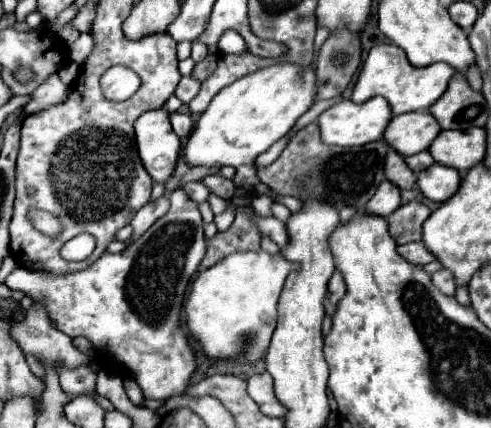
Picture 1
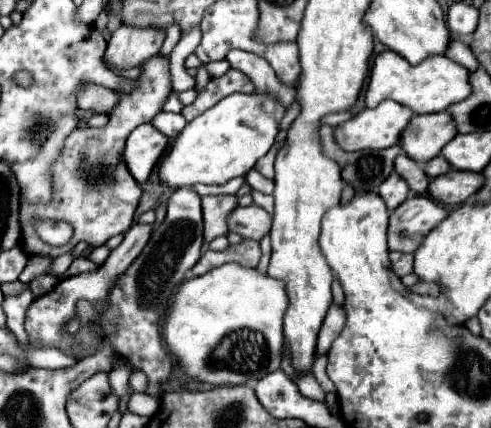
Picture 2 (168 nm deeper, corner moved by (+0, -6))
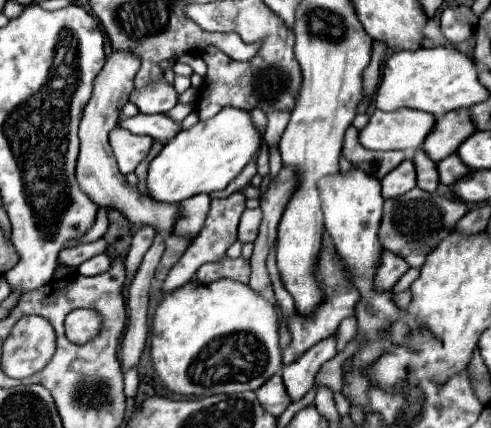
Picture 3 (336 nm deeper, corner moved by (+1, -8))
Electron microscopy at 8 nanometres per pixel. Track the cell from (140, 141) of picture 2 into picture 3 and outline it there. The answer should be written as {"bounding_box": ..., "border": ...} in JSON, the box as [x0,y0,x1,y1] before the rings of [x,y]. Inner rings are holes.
{"bounding_box":[110,128,152,174],"border":[[[114,128],[110,134],[110,144],[114,148],[114,156],[118,162],[118,168],[122,174],[130,174],[136,170],[136,166],[150,154],[152,150],[152,138],[150,136],[138,136],[128,132],[126,128]]]}

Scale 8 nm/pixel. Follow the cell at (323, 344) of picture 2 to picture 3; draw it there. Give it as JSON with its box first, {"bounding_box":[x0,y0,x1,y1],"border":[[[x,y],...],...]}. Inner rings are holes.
{"bounding_box":[282,336,336,402],"border":[[[336,336],[320,340],[318,344],[314,344],[312,350],[304,352],[304,356],[282,368],[284,386],[294,402],[300,400],[312,388],[318,368],[324,362],[328,362],[334,354],[336,354]]]}

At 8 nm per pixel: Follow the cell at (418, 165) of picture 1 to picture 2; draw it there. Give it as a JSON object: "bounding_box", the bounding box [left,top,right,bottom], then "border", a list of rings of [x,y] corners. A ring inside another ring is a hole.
{"bounding_box":[425,156,451,178],"border":[[[437,156],[425,164],[425,172],[429,174],[429,178],[437,178],[441,174],[447,174],[449,170],[451,170],[451,166],[449,166],[449,162],[445,162],[443,156]]]}

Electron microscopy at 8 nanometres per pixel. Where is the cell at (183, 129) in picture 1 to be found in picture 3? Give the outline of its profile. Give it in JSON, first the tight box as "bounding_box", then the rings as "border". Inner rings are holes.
{"bounding_box":[120,114,180,144],"border":[[[136,114],[132,118],[122,120],[120,126],[134,134],[148,134],[162,144],[166,144],[180,132],[180,122],[172,120],[166,114]]]}

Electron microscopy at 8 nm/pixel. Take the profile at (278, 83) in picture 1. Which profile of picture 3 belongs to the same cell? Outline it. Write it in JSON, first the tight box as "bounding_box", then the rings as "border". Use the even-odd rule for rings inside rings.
{"bounding_box":[148,108,262,204],"border":[[[222,108],[214,118],[198,122],[188,130],[180,130],[148,166],[148,192],[158,202],[178,204],[196,194],[224,190],[242,168],[258,154],[262,132],[252,122],[250,112],[240,108]]]}

